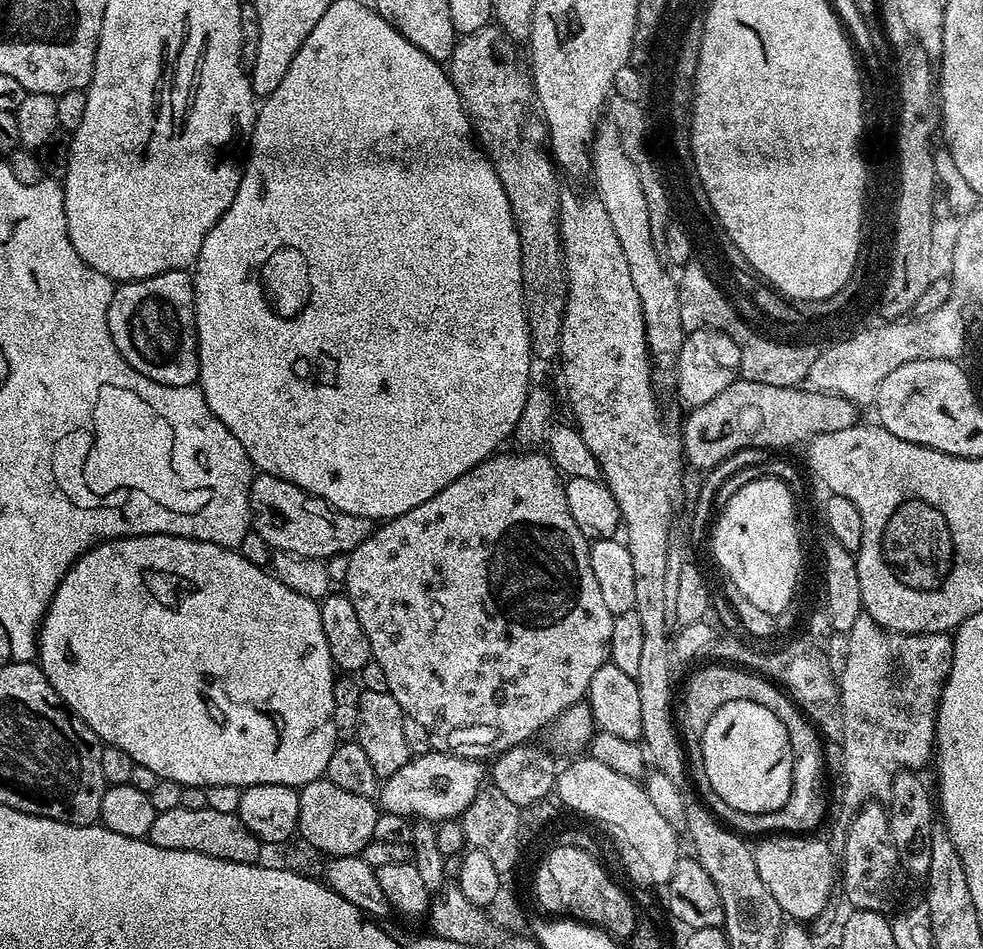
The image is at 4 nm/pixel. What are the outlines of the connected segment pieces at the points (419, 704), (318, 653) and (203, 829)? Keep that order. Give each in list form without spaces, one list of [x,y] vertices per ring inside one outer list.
[[[518,451],[522,452],[512,452],[509,456],[500,456],[501,454],[489,456],[487,460],[484,460],[478,466],[474,466],[466,474],[459,476],[454,482],[450,482],[450,486],[438,490],[438,494],[434,494],[434,498],[422,502],[422,506],[414,506],[414,510],[410,510],[406,514],[393,516],[383,521],[371,535],[367,536],[346,557],[348,569],[344,572],[344,585],[342,585],[342,588],[350,598],[350,602],[354,602],[354,610],[358,613],[358,622],[362,622],[362,630],[366,630],[366,638],[370,638],[370,650],[372,651],[373,660],[378,662],[378,666],[382,666],[382,670],[386,674],[388,693],[396,699],[398,706],[404,711],[405,717],[411,723],[413,720],[428,735],[428,740],[432,743],[429,745],[437,752],[460,754],[468,750],[464,748],[492,748],[495,744],[500,744],[499,747],[505,749],[513,748],[516,744],[531,741],[535,737],[532,735],[539,728],[547,729],[552,721],[556,717],[561,716],[567,708],[581,703],[587,697],[590,678],[594,678],[594,674],[597,673],[598,668],[609,659],[608,651],[610,650],[610,630],[612,629],[613,614],[606,607],[606,602],[602,599],[602,590],[598,587],[598,581],[594,579],[594,566],[590,566],[590,541],[588,537],[582,534],[582,530],[578,530],[578,522],[574,522],[574,518],[570,514],[570,506],[566,506],[565,481],[562,479],[562,473],[543,451]]]
[[[170,534],[123,536],[121,540],[106,540],[83,552],[64,575],[62,582],[56,587],[56,592],[52,595],[52,600],[48,603],[48,613],[44,616],[44,622],[41,624],[38,633],[38,663],[50,686],[60,695],[61,705],[83,727],[91,730],[96,739],[103,742],[107,747],[117,748],[126,754],[130,754],[133,764],[141,764],[146,766],[146,770],[154,770],[154,774],[159,776],[161,780],[173,780],[185,786],[198,786],[199,788],[234,786],[243,790],[255,784],[285,784],[291,788],[299,789],[301,786],[319,780],[325,775],[327,763],[330,762],[330,756],[334,753],[338,743],[335,720],[336,692],[332,689],[334,665],[330,658],[330,646],[326,646],[326,633],[322,631],[319,603],[306,598],[302,594],[294,594],[294,590],[290,590],[290,586],[282,586],[282,582],[278,582],[271,571],[254,566],[254,562],[246,562],[246,558],[242,558],[242,554],[236,548],[223,548],[214,542],[202,542],[181,536],[171,536]]]
[[[182,807],[162,810],[156,814],[154,822],[150,822],[146,838],[154,846],[162,846],[162,850],[190,850],[210,858],[222,858],[226,862],[255,864],[261,859],[262,841],[246,830],[239,816],[222,814],[210,807],[202,810],[186,810]]]

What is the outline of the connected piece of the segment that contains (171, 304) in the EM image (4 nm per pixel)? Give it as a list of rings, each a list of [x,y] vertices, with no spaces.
[[[187,271],[163,272],[145,280],[121,283],[108,307],[108,329],[118,354],[138,374],[166,386],[190,386],[199,381],[196,303]]]

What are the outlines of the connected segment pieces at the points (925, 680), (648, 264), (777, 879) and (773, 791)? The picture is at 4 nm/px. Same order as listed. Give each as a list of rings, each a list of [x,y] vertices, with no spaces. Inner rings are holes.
[[[861,614],[856,617],[854,621],[854,626],[850,628],[850,630],[846,634],[846,640],[848,640],[848,653],[843,653],[843,668],[838,673],[838,683],[840,687],[840,696],[841,696],[841,708],[842,708],[842,718],[845,719],[845,728],[844,728],[844,736],[842,739],[842,747],[844,746],[844,804],[848,808],[852,808],[851,810],[859,810],[863,808],[869,802],[879,801],[881,798],[887,797],[889,790],[892,789],[892,783],[894,782],[894,778],[898,775],[898,773],[903,772],[905,770],[920,770],[923,769],[923,764],[927,762],[928,759],[933,759],[934,749],[937,747],[936,741],[936,710],[940,703],[940,694],[944,691],[944,681],[948,679],[949,672],[952,671],[952,641],[953,637],[946,632],[923,632],[922,634],[906,634],[905,632],[891,632],[890,630],[886,630],[882,626],[878,626],[878,622],[874,622],[874,618],[870,618],[867,614]]]
[[[605,128],[603,135],[595,135],[590,149],[594,173],[596,172],[596,190],[606,214],[610,214],[610,226],[614,226],[614,234],[618,234],[618,242],[622,246],[622,254],[626,254],[626,266],[630,266],[630,279],[634,282],[634,290],[638,290],[638,298],[642,302],[644,325],[647,326],[648,354],[652,357],[655,371],[671,373],[677,367],[679,351],[686,333],[682,326],[682,311],[679,305],[679,283],[677,277],[668,273],[669,265],[662,259],[655,248],[650,228],[650,210],[647,209],[646,195],[643,194],[642,182],[636,171],[629,167],[617,143],[616,134],[612,129]]]
[[[772,834],[761,839],[760,845],[752,848],[754,854],[754,866],[758,866],[758,875],[770,894],[774,894],[774,902],[778,902],[781,913],[785,917],[796,922],[809,922],[828,904],[832,896],[832,883],[838,880],[838,864],[832,861],[832,852],[824,840],[811,840],[813,837],[808,834]]]
[[[745,700],[726,702],[726,706],[722,706],[722,710],[718,710],[714,718],[710,718],[700,749],[706,778],[714,794],[718,794],[718,798],[722,798],[726,806],[757,816],[763,812],[778,810],[784,805],[786,798],[790,798],[794,779],[794,757],[790,738],[786,734],[786,726],[782,726],[780,719],[764,704]]]

